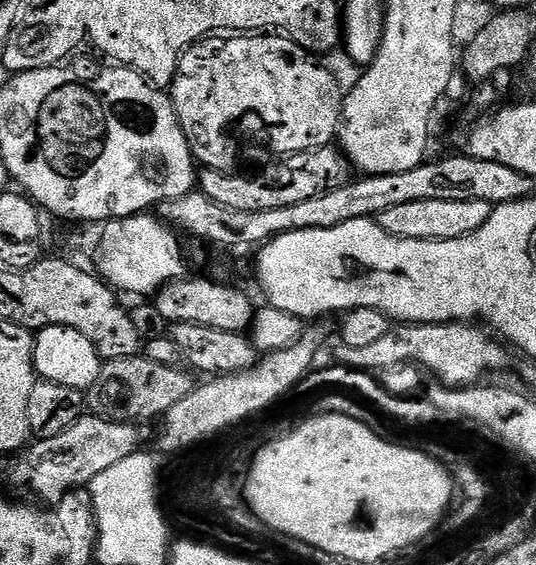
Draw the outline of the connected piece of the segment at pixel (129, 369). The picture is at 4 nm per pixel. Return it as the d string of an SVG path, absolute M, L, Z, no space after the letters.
M144 356L102 361L96 380L84 391L84 409L92 417L106 418L108 422L137 424L140 418L160 419L168 410L175 408L179 400L188 398L195 389L194 375L188 369L180 370L179 367L177 364L159 364Z

